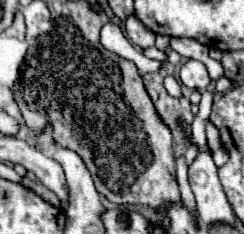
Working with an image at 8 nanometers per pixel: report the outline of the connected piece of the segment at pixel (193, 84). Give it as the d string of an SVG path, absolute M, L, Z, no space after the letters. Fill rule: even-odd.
M189 59L189 61L185 61L185 63L181 65L181 81L183 81L183 85L187 85L187 87L191 87L191 89L203 91L203 89L209 87L211 77L209 77L209 73L207 73L207 67L205 67L201 61Z

